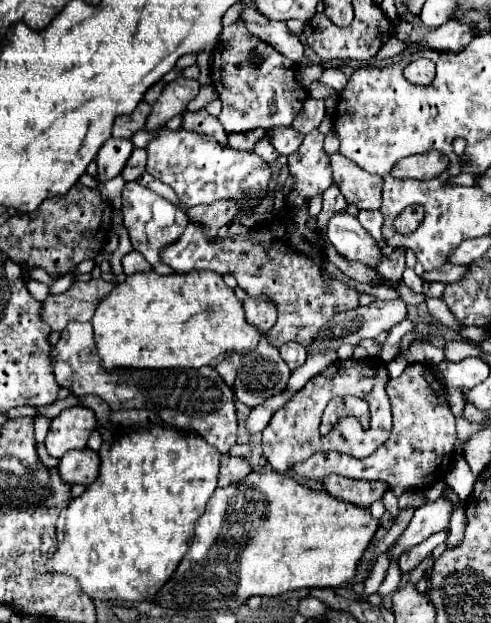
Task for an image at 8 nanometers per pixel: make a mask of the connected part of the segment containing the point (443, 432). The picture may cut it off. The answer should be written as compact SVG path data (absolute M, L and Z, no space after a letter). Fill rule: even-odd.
M416 362L408 364L400 378L390 380L388 388L390 388L388 390L390 400L394 404L392 406L394 426L392 436L386 440L386 444L382 444L368 458L352 458L340 452L314 454L312 458L308 458L308 462L300 462L300 466L296 466L294 472L314 482L322 482L322 478L328 474L342 474L360 480L382 480L396 492L396 496L402 496L414 486L422 490L424 486L442 480L446 476L448 464L452 462L452 450L454 450L454 416L446 400L444 384L432 374L430 366ZM402 382L418 382L418 408L408 398L408 392L402 388Z

